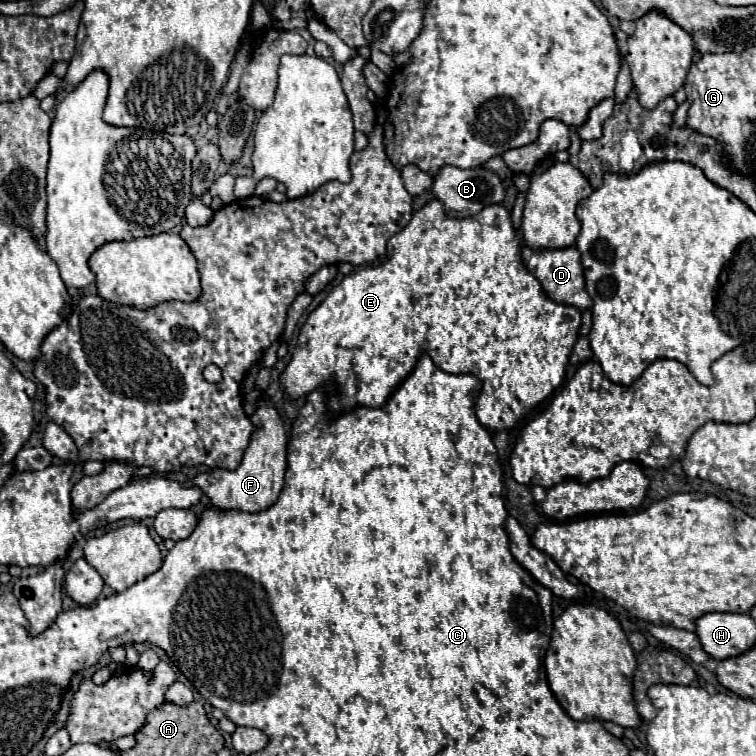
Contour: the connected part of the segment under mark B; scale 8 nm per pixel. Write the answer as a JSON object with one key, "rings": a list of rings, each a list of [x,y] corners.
{"rings":[[[443,167],[439,171],[439,175],[433,181],[433,193],[437,199],[443,201],[445,205],[445,213],[453,219],[465,219],[465,217],[473,217],[477,215],[483,207],[493,205],[493,203],[501,203],[507,195],[507,189],[503,185],[503,179],[485,169],[485,167],[475,167],[475,169],[459,169],[459,167]]]}

